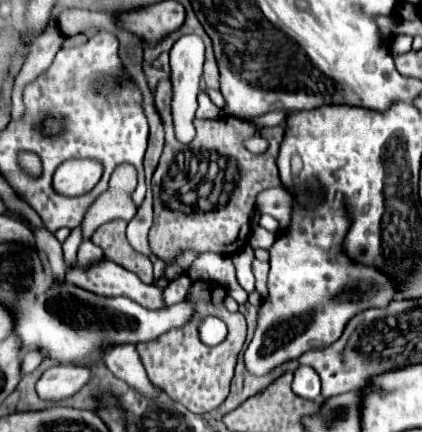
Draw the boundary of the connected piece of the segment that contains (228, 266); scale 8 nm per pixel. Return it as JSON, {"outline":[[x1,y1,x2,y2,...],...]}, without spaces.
{"outline":[[205,252,201,254,187,270,187,276,195,280,211,280,225,286,227,294,237,300,237,304,247,302,247,292,241,288,236,279,236,272,230,256]]}

